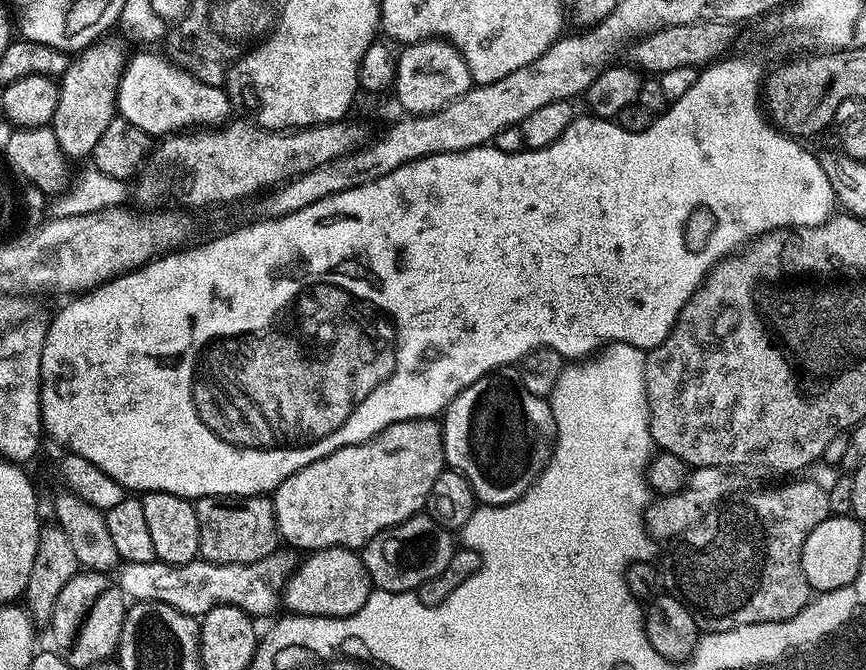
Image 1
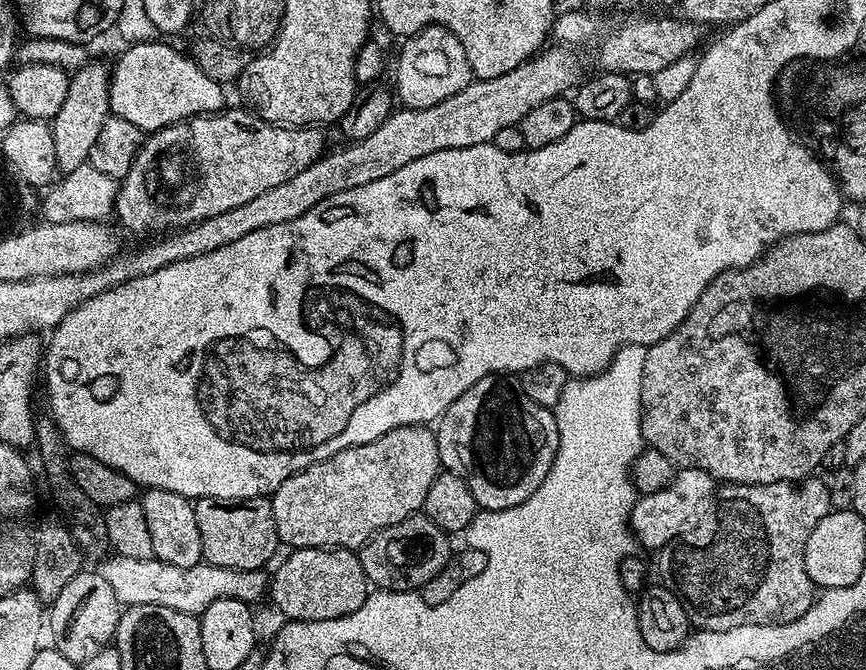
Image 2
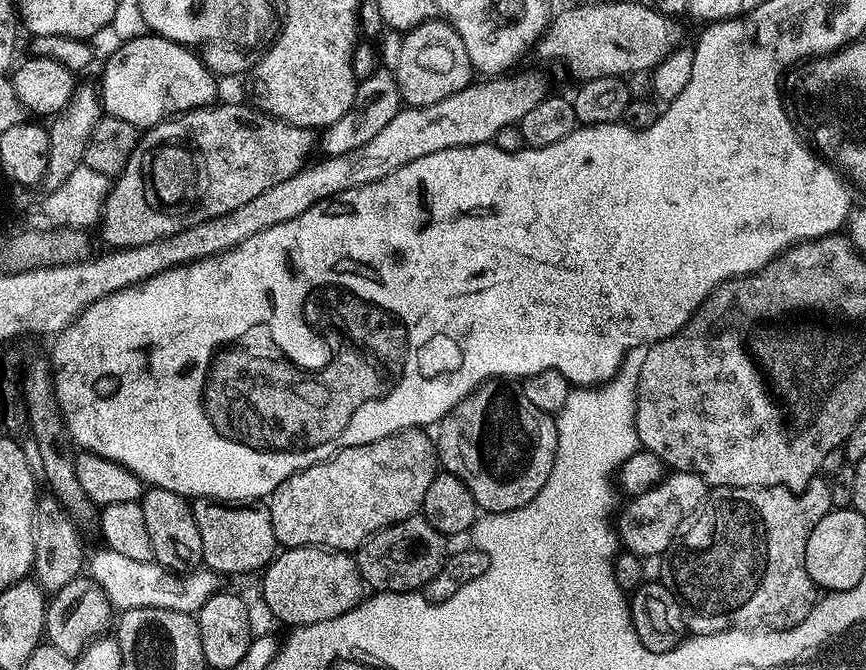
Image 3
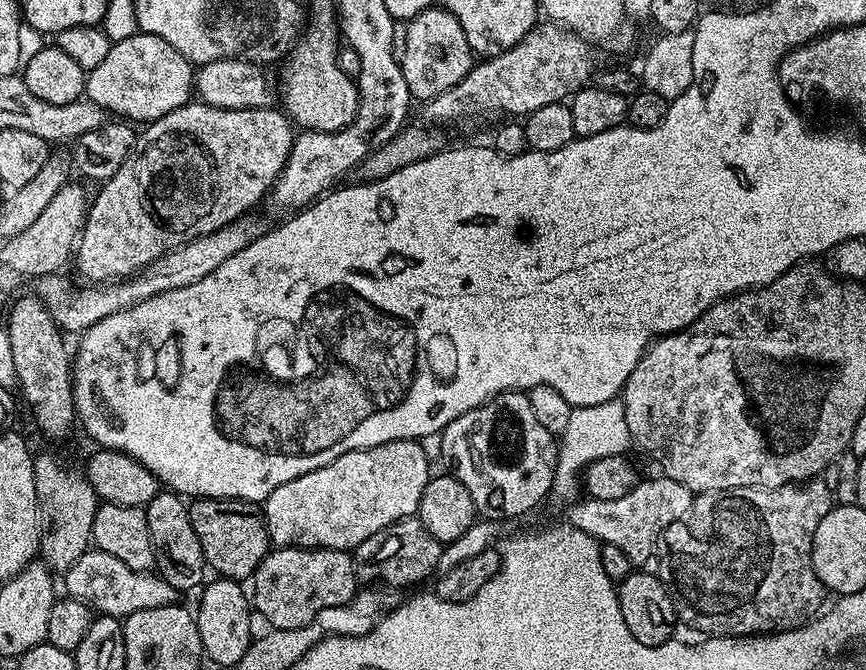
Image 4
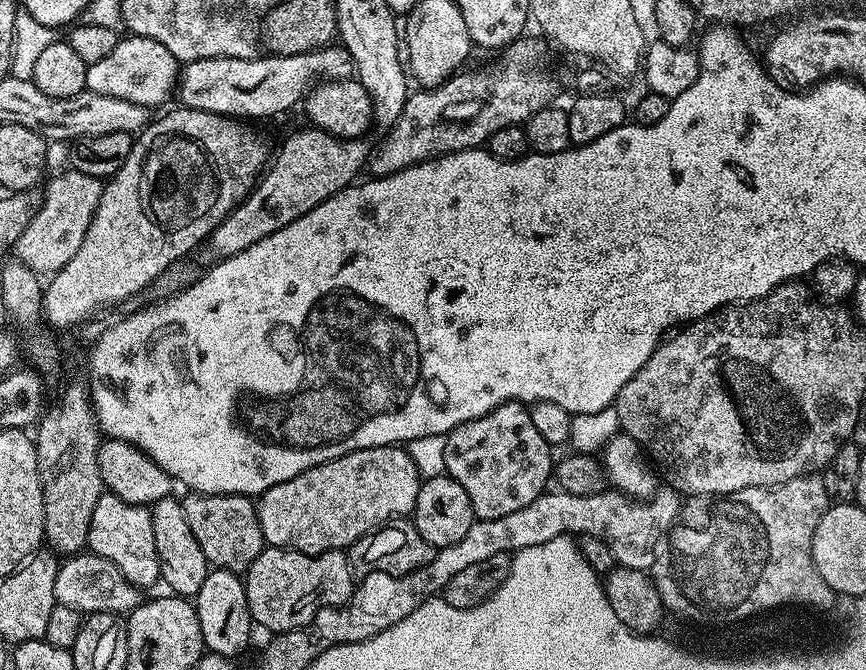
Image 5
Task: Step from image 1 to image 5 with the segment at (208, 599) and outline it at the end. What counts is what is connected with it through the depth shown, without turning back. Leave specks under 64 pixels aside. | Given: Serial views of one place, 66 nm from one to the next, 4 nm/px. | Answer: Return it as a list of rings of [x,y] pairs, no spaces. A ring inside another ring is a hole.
[[[89,552],[67,557],[60,565],[55,578],[55,598],[57,603],[77,609],[83,615],[110,613],[124,616],[132,612],[142,602],[142,592],[129,582],[112,562]]]

